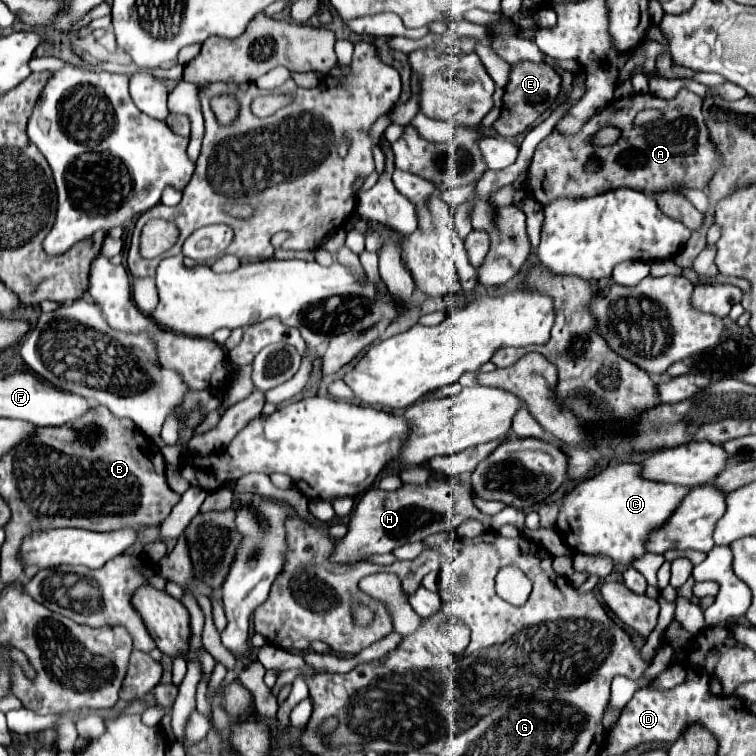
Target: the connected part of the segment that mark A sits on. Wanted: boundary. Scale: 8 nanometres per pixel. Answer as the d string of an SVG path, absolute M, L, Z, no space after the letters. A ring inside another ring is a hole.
M680 90L676 98L662 100L654 94L632 94L624 98L616 98L606 110L594 114L586 126L582 126L580 134L568 138L568 134L560 134L560 130L552 130L548 138L536 146L534 158L528 166L528 194L536 198L542 206L556 198L582 198L596 196L614 188L634 188L644 194L674 190L676 186L688 186L704 190L710 176L720 168L720 156L710 140L710 134L702 122L702 98L692 94L690 90ZM642 110L660 110L662 118L656 122L648 122L642 126L634 124L634 118ZM604 126L620 128L620 138L612 146L592 146L590 138ZM596 158L600 170L588 172L588 162Z

